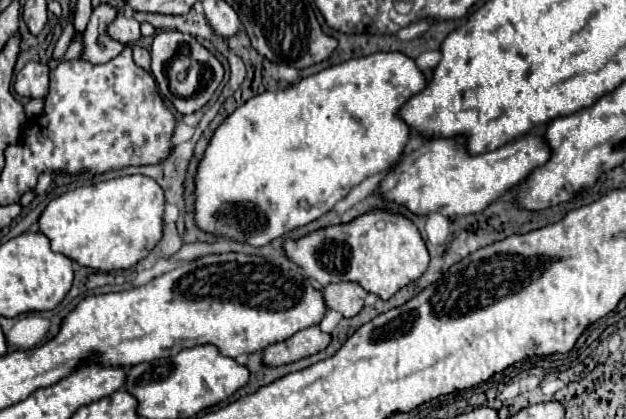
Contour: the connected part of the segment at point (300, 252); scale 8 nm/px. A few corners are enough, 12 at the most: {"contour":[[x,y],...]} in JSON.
{"contour":[[385,211],[285,243],[323,287],[353,281],[383,301],[429,253]]}

